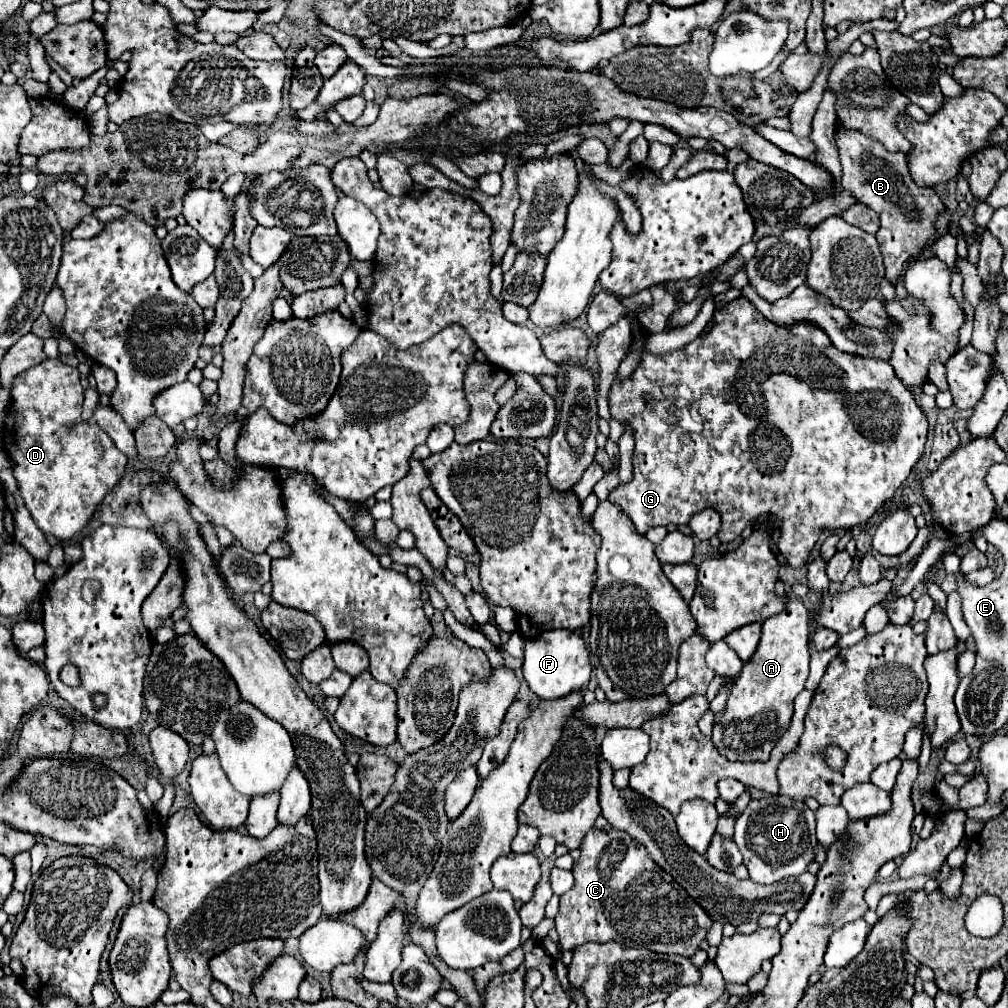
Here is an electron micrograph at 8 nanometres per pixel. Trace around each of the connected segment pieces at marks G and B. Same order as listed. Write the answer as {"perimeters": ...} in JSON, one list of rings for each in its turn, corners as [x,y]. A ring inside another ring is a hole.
{"perimeters":[[[[739,297],[739,299],[727,303],[725,307],[719,307],[713,313],[711,329],[701,333],[695,341],[691,341],[683,349],[665,353],[665,355],[653,355],[643,349],[637,369],[627,379],[613,381],[611,393],[609,393],[609,407],[611,407],[613,419],[617,419],[619,423],[625,423],[625,425],[631,425],[633,439],[635,439],[633,481],[627,485],[619,485],[615,491],[611,491],[609,501],[621,507],[621,511],[633,521],[633,525],[637,527],[639,533],[645,533],[649,527],[655,527],[655,525],[671,525],[671,523],[685,525],[695,511],[713,507],[721,515],[719,539],[721,539],[721,543],[729,543],[729,541],[735,541],[753,519],[777,517],[781,521],[777,547],[780,553],[785,555],[785,559],[789,557],[789,567],[793,567],[793,569],[799,569],[807,563],[809,553],[823,531],[849,529],[849,527],[867,523],[869,517],[885,501],[889,501],[893,497],[893,493],[901,487],[901,483],[907,479],[913,465],[921,459],[923,447],[927,441],[927,417],[921,411],[921,407],[917,405],[909,387],[897,379],[893,367],[887,361],[861,359],[859,355],[845,355],[843,351],[837,351],[833,347],[833,343],[829,343],[829,337],[825,335],[825,331],[821,331],[819,327],[813,327],[813,323],[793,323],[793,327],[777,325],[777,323],[765,319],[745,297]],[[645,395],[651,395],[651,401],[645,401]],[[679,399],[685,399],[685,403],[691,409],[697,409],[697,413],[701,415],[703,431],[689,433],[681,425],[671,421],[671,407]]],[[[837,129],[835,141],[843,167],[843,189],[853,191],[859,203],[865,203],[881,217],[881,227],[875,237],[885,261],[885,277],[895,283],[907,257],[917,257],[921,249],[935,243],[933,223],[943,211],[943,201],[933,187],[917,187],[917,183],[913,183],[905,153],[889,153],[879,141],[873,141],[859,131]]]]}

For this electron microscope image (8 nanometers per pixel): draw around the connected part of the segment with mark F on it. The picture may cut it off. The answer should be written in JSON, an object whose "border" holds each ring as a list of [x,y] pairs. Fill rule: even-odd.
{"border":[[[549,629],[545,633],[539,633],[533,639],[527,639],[523,675],[531,691],[539,699],[559,699],[573,691],[581,691],[591,677],[589,651],[585,647],[585,641],[581,639],[581,635],[569,629]]]}

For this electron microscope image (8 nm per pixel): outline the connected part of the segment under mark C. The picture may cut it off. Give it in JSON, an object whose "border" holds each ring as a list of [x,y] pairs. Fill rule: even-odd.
{"border":[[[617,829],[597,833],[591,831],[581,841],[579,853],[579,861],[575,861],[571,869],[575,885],[565,895],[561,895],[561,907],[555,917],[559,945],[563,949],[575,949],[577,945],[583,945],[587,941],[617,941],[627,947],[649,947],[655,953],[673,953],[683,957],[695,955],[699,943],[705,939],[711,927],[711,919],[667,871],[663,871],[657,863],[653,863],[653,859],[649,859],[649,853],[641,843],[635,843],[625,831]]]}

